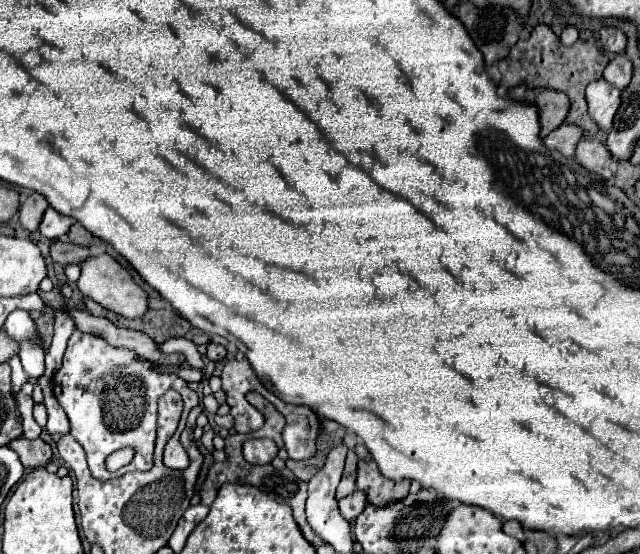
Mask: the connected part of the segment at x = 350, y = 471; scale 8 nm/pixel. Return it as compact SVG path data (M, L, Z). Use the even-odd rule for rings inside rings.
M347 456L345 472L343 472L343 478L337 488L337 500L341 500L343 496L347 496L349 492L355 490L355 478L357 478L357 456Z

